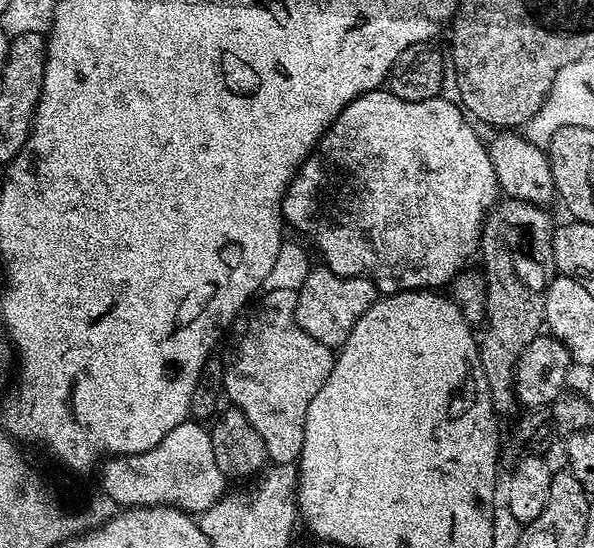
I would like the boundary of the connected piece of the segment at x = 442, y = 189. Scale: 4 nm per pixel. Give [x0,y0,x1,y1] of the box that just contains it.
[280,88,494,296]

